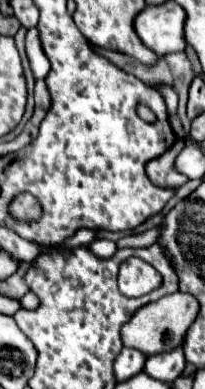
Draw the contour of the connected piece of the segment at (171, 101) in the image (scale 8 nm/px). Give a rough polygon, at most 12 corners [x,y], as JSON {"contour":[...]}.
{"contour":[[168,86],[160,90],[169,117],[177,113],[178,95]]}

